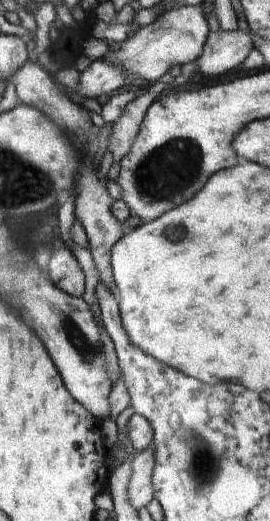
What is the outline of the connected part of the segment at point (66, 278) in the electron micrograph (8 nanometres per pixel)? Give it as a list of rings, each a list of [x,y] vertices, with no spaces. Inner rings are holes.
[[[54,246],[49,251],[48,269],[54,283],[71,296],[83,296],[86,280],[76,256],[67,246]]]

